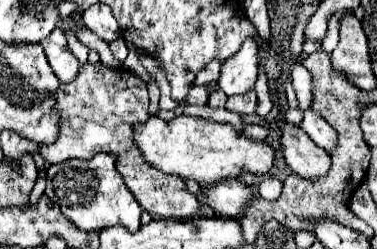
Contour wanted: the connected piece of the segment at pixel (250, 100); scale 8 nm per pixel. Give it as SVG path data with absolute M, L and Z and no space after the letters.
M251 90L247 95L229 96L225 108L229 111L252 115L255 112L257 96L255 90Z

